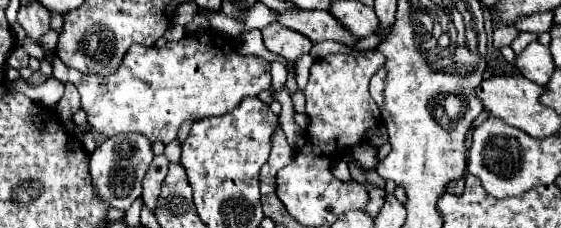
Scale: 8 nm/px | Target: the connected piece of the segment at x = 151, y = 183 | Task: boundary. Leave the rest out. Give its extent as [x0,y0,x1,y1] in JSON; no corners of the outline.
[143,156,169,212]

